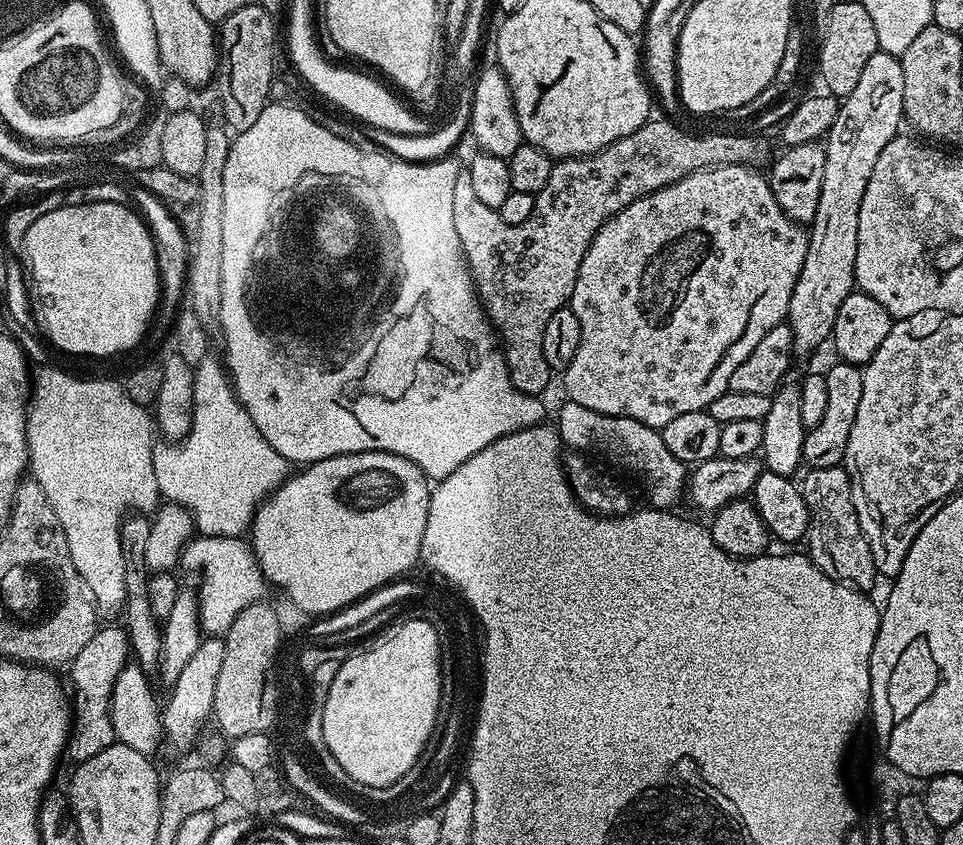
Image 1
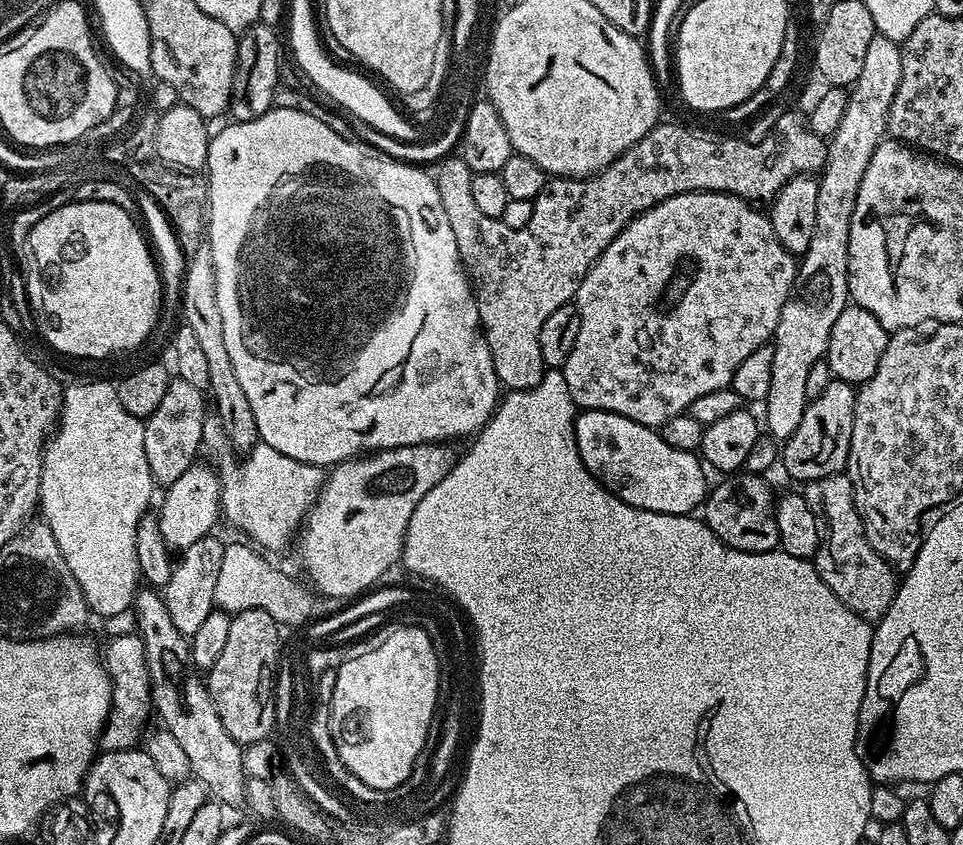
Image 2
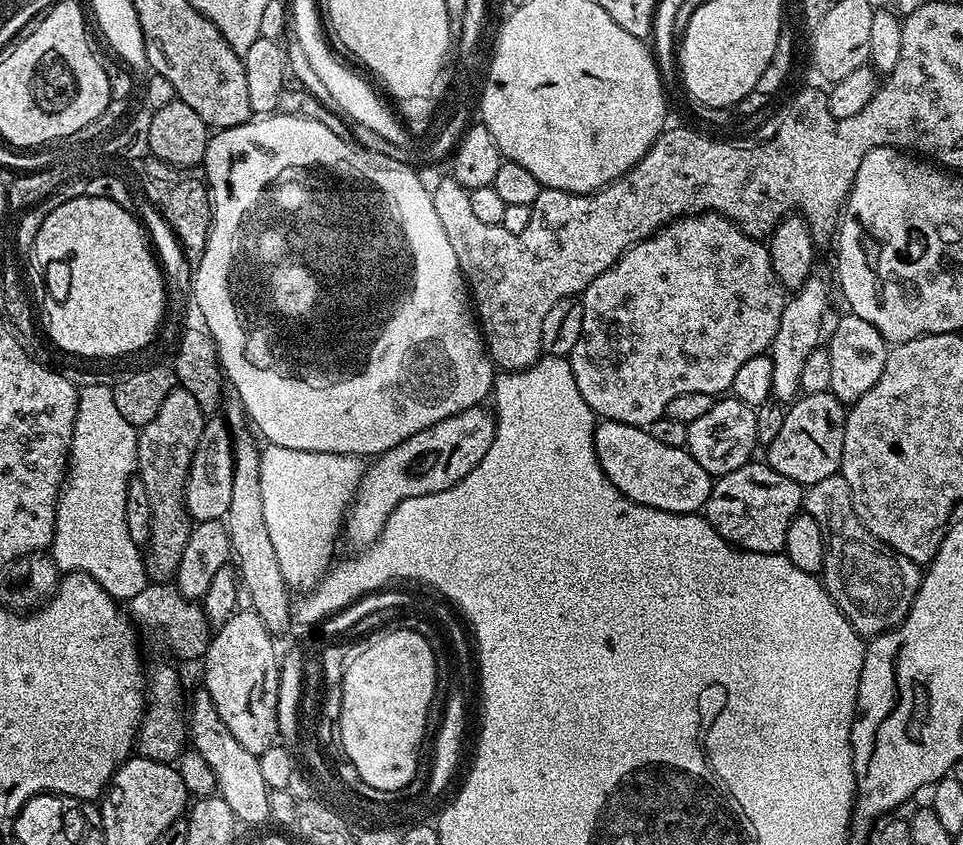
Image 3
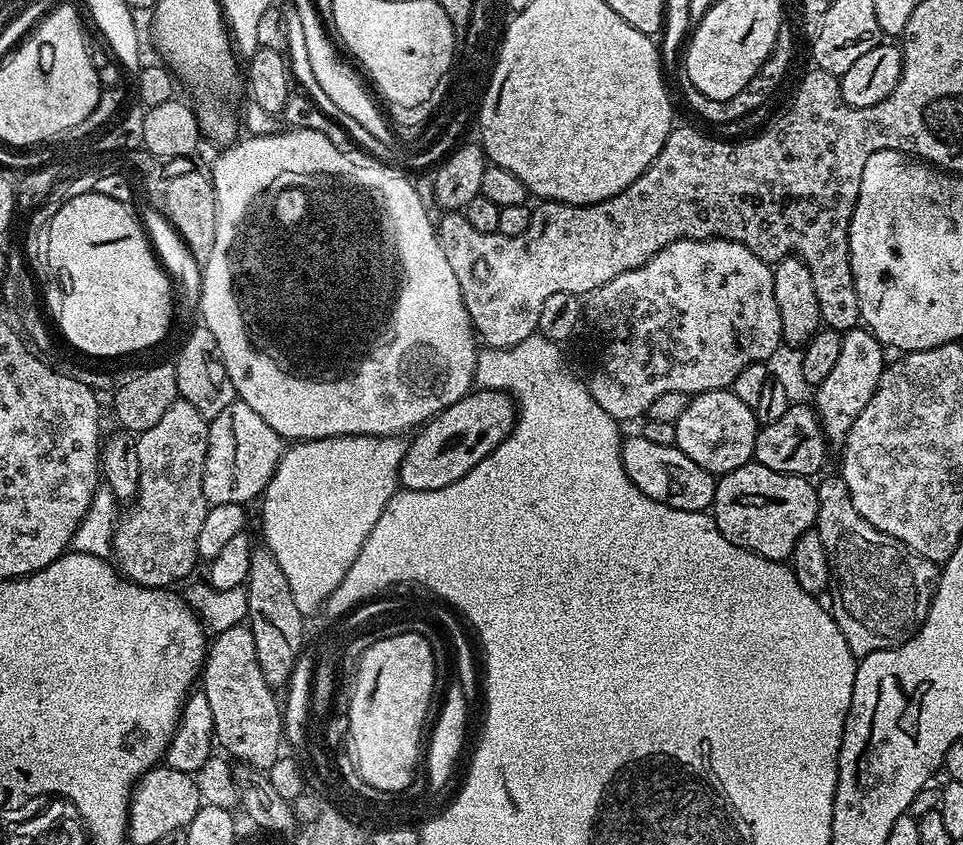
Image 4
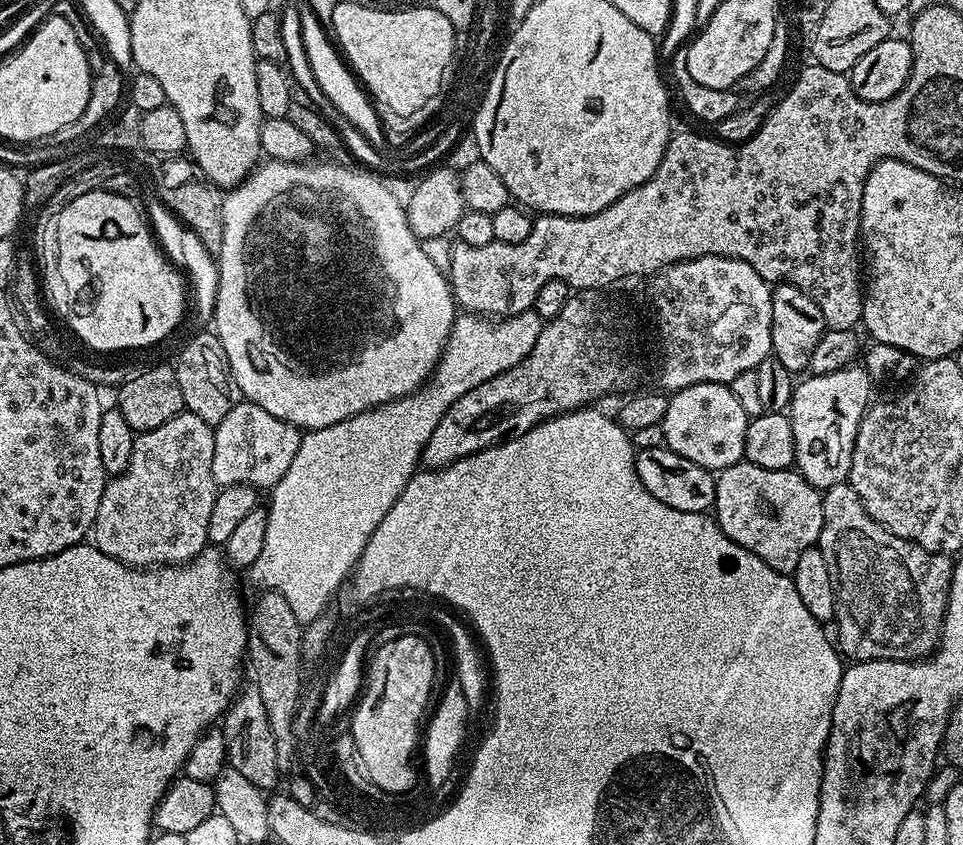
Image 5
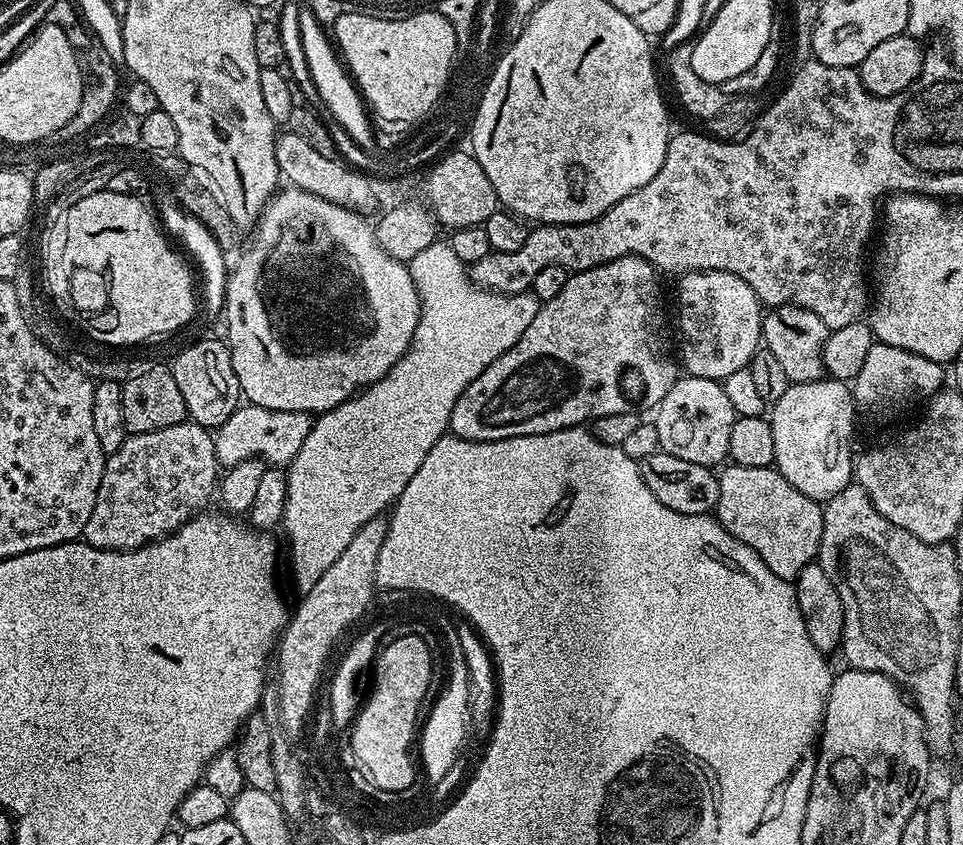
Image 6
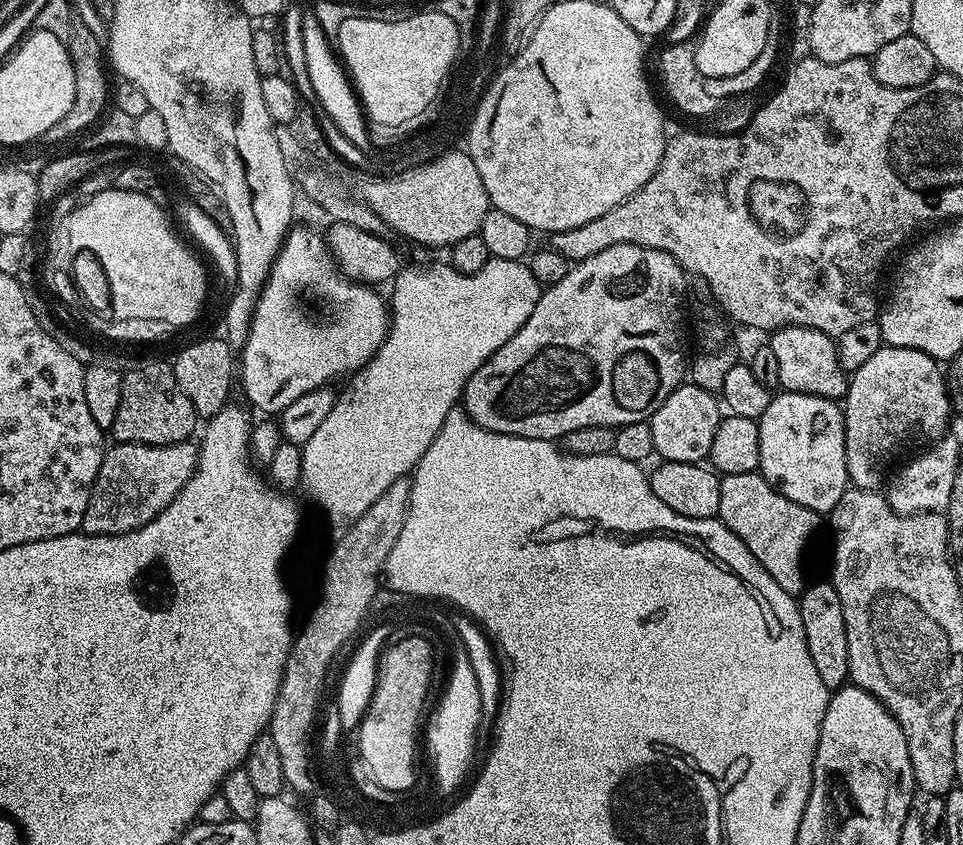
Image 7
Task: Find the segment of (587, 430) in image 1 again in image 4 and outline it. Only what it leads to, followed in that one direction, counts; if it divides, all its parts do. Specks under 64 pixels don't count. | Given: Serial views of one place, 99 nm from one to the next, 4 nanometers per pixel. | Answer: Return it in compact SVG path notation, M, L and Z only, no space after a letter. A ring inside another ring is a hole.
M636 434L623 441L620 457L624 463L626 474L642 494L654 498L654 502L662 502L666 506L674 506L674 510L690 510L703 512L711 509L712 499L716 493L716 480L713 473L706 471L698 462L686 458L682 450L675 446L658 446L650 442L643 434Z

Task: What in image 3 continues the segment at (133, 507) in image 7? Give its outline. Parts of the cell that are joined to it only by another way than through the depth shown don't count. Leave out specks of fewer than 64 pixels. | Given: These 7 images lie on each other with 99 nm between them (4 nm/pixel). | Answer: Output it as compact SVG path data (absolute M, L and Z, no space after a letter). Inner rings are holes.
M179 386L162 402L162 410L149 424L139 429L137 438L138 479L146 486L152 510L152 530L146 546L146 571L156 582L171 579L181 560L192 529L192 519L184 506L187 476L194 458L195 446L202 435L206 414L190 394Z

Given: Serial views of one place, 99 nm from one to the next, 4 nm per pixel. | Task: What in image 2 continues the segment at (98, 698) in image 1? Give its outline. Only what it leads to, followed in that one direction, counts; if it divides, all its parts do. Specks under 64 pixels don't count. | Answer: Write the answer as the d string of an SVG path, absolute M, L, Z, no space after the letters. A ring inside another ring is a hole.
M133 631L113 636L107 642L108 649L103 649L102 659L108 669L108 676L112 679L112 708L108 711L99 747L105 752L117 752L123 748L135 748L141 743L146 732L144 727L148 724L148 711L151 713L154 707L143 638Z

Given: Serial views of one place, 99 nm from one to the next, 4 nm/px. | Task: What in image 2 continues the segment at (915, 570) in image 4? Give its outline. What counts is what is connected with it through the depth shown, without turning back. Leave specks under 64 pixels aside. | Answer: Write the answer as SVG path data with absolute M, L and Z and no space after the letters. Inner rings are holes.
M837 474L809 480L803 485L802 495L806 502L810 502L810 510L814 510L822 525L820 550L814 557L822 582L826 582L826 586L830 586L830 590L834 590L843 604L854 610L854 614L869 622L879 621L896 596L898 576L892 565L872 549L866 538L864 523L852 493L851 478Z

